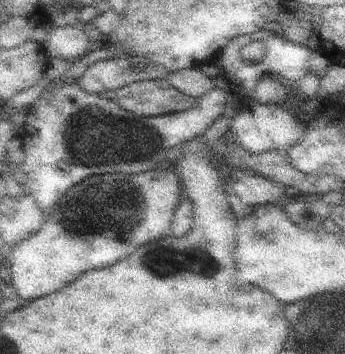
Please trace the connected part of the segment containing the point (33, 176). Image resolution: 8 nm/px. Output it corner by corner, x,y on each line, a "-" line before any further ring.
81,78
66,79
54,82
49,88
32,99
25,117
24,131
21,136
25,158
21,164
27,175
29,193
37,201
40,209
46,213
52,211
56,201
76,183
92,175
104,173
122,173
136,175
155,169
165,164
165,157
170,149
177,145
185,145
192,138
212,127
226,109
228,94
216,87
200,96
198,103
186,111
161,116
136,115
123,108
116,100
107,99
96,92
89,92
82,87

